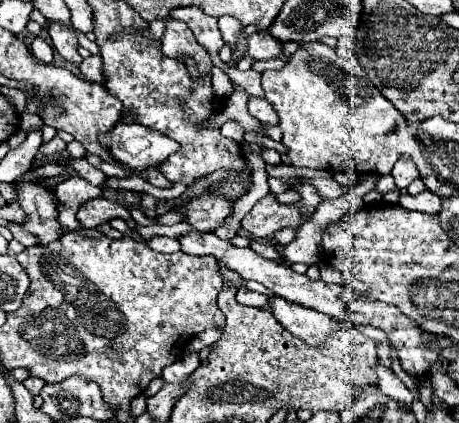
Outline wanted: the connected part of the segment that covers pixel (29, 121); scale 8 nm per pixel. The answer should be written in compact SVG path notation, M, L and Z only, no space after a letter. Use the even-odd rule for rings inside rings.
M21 114L21 128L25 132L29 132L31 128L41 128L43 126L43 120L35 114Z

